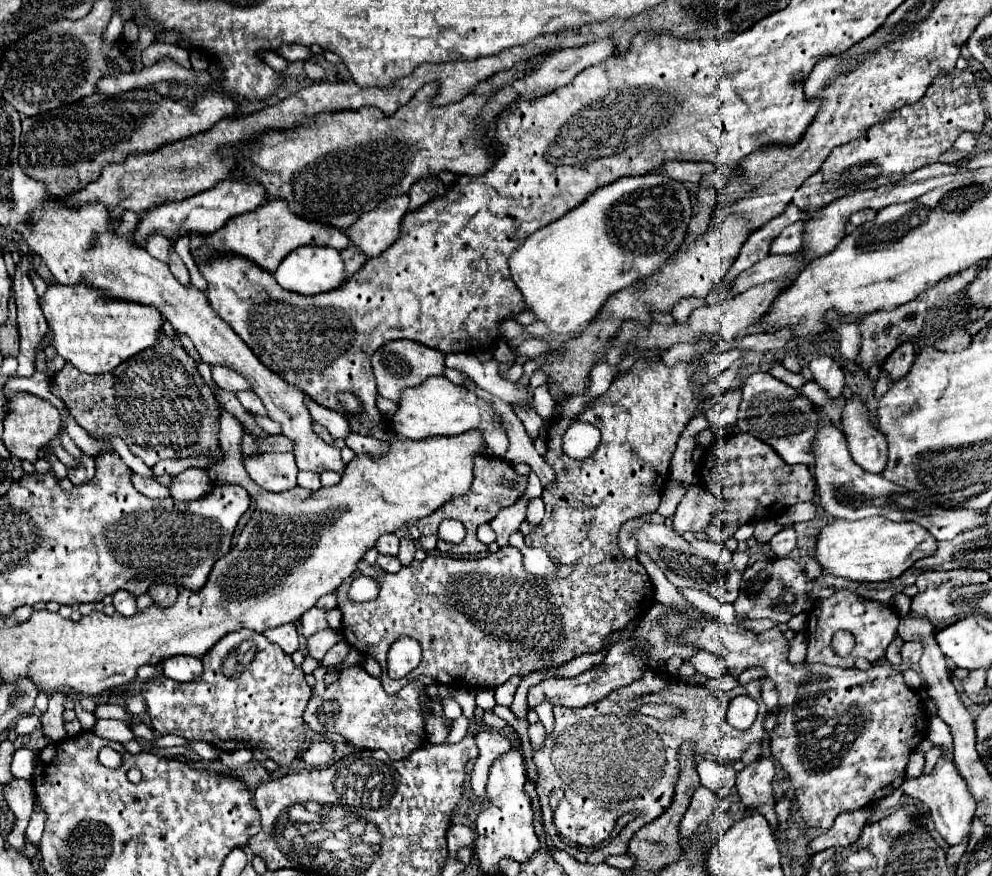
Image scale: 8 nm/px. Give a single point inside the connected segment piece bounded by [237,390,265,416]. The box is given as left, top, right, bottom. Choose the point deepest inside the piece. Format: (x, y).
(249, 399)

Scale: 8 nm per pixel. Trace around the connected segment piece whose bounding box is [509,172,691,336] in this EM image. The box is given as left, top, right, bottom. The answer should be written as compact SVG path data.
M661 172L643 176L623 176L603 188L597 188L575 210L563 218L531 234L519 250L509 258L511 278L523 292L527 308L537 314L555 334L575 334L589 324L607 302L607 298L639 278L659 272L685 242L687 226L691 222L691 198L681 180L673 180Z

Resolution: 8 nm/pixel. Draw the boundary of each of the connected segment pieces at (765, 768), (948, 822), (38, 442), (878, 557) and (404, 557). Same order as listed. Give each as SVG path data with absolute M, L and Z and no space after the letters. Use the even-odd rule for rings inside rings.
M759 756L755 762L747 764L741 772L737 772L737 794L741 802L751 808L759 806L763 814L767 814L773 828L777 828L777 816L775 816L775 800L771 800L771 782L775 776L775 764L767 756Z
M941 748L941 756L939 756L937 764L933 766L931 774L925 774L919 778L907 778L901 786L901 790L903 790L903 794L907 794L915 800L921 800L929 806L935 828L949 846L959 844L963 838L967 838L971 834L969 830L971 830L971 818L975 814L975 800L971 798L961 774L957 772L953 760L947 756L947 752L943 748Z
M25 392L15 394L11 398L11 404L13 404L11 414L3 420L5 430L3 430L1 440L3 440L5 448L11 452L11 456L35 464L35 460L39 458L39 450L43 446L47 446L59 434L59 430L61 430L61 414L51 402L47 402L47 400L39 398L39 396L33 396L33 394L25 394Z
M871 516L855 522L829 520L815 542L815 560L825 574L853 582L885 582L903 574L915 560L933 554L935 538L915 522L891 522L884 516Z
M403 534L401 536L401 550L399 550L399 560L403 562L403 564L411 564L411 560L413 560L413 554L415 554L415 544L413 544L413 540L409 538L409 534Z

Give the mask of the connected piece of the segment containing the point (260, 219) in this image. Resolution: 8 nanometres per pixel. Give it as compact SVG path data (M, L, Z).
M277 198L277 200L269 200L255 212L247 212L247 214L231 218L221 230L207 234L207 248L203 252L195 252L193 256L203 260L203 256L207 252L231 252L231 254L241 254L245 258L251 258L255 264L259 264L267 272L275 272L279 262L299 246L313 244L313 246L331 246L335 250L347 248L351 244L351 240L343 232L345 230L339 230L335 226L305 220L305 218L293 214L289 210L287 202L283 198Z

